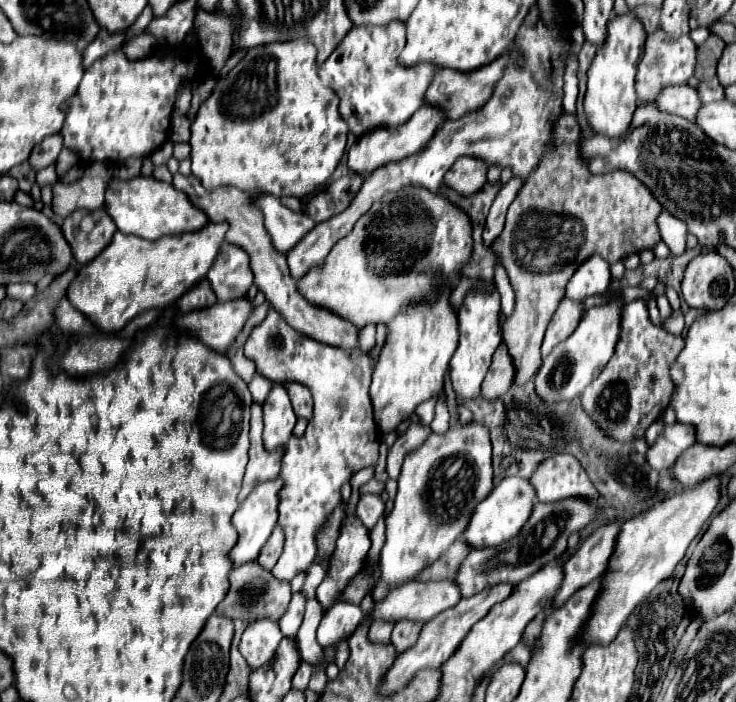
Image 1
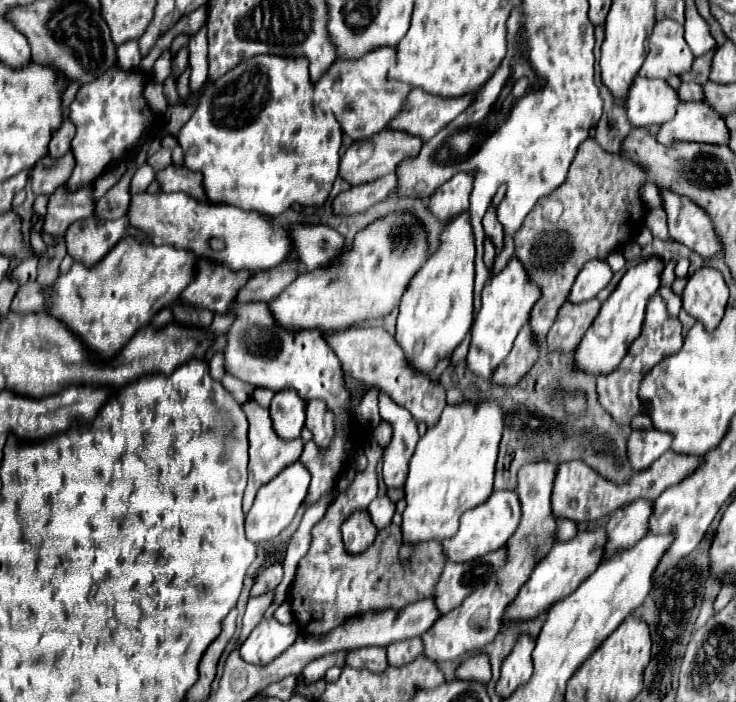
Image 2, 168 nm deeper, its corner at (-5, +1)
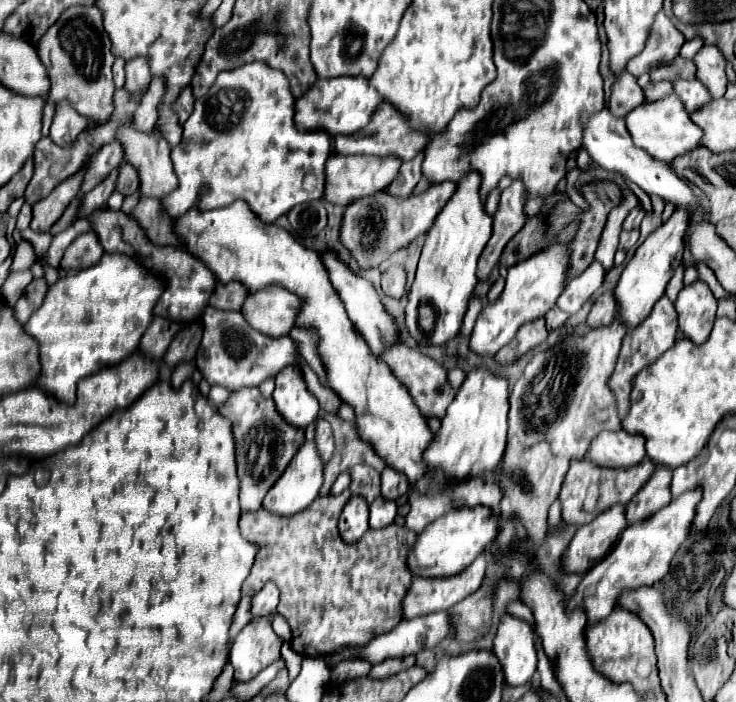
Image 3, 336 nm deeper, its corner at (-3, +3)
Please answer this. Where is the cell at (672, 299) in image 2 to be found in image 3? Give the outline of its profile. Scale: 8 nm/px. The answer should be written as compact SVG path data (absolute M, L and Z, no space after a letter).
M677 268L675 270L675 274L673 274L673 278L671 278L671 282L667 284L667 290L665 290L665 296L667 298L671 298L673 302L675 302L675 298L677 298L677 294L679 294L679 290L683 288L683 268Z

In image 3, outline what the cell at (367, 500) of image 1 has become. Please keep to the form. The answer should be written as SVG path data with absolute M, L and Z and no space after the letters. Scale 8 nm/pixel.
M379 496L373 500L369 510L371 510L371 518L369 518L371 528L383 528L383 526L389 526L393 522L393 518L397 514L397 504L393 500Z

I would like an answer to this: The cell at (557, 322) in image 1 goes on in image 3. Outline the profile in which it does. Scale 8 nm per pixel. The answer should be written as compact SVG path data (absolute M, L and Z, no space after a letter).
M601 294L589 314L587 314L587 326L589 328L595 328L595 326L607 326L613 322L613 316L615 316L615 310L617 310L617 302L613 298L613 294Z

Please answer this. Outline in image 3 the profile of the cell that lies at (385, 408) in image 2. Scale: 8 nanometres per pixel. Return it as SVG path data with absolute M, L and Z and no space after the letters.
M385 466L381 472L381 494L389 500L397 500L399 496L407 494L409 482L407 476L399 474L397 470L391 470L391 466Z

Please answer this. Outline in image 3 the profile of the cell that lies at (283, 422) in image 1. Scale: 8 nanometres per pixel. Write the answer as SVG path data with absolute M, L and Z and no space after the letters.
M293 366L283 368L275 378L275 392L273 392L275 408L287 422L293 426L307 428L319 416L319 402L309 392L305 378Z

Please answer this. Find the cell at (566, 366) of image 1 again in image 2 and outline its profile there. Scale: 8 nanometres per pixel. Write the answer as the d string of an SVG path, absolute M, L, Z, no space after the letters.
M651 256L645 262L629 268L621 282L617 284L615 292L603 302L601 312L597 316L597 322L589 328L585 338L581 340L579 348L575 350L577 366L593 376L611 372L617 368L617 364L623 360L625 352L629 350L629 344L641 334L641 326L645 320L645 310L649 304L649 298L659 290L661 286L661 272L665 268L665 262L659 256Z

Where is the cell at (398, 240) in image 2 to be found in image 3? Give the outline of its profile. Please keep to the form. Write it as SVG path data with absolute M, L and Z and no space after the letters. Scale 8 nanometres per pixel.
M269 286L259 292L251 292L241 312L255 330L273 338L287 336L295 328L299 298L281 286Z

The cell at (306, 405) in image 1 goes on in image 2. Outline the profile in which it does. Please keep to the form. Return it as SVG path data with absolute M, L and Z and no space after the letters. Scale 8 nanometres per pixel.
M311 400L307 404L307 422L305 426L313 432L313 440L321 450L327 450L335 436L335 416L325 408L323 400Z

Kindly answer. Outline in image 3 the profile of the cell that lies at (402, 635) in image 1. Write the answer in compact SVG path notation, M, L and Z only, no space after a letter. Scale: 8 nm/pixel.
M407 656L407 658L387 658L379 664L375 664L369 672L371 678L389 678L391 674L397 674L401 670L407 670L415 666L415 656Z

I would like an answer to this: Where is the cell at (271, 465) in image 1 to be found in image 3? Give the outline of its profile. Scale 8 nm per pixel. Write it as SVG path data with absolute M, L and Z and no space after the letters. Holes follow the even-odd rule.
M241 388L233 392L231 398L219 408L219 412L231 418L233 422L233 434L235 434L235 444L237 444L237 474L241 480L241 494L239 494L241 510L243 512L259 510L267 490L283 474L283 470L295 456L295 450L301 446L303 440L299 436L303 430L287 424L275 410L273 400L263 398L257 388ZM257 436L261 436L261 440L255 440ZM263 438L267 438L267 442ZM263 446L267 448L263 450Z

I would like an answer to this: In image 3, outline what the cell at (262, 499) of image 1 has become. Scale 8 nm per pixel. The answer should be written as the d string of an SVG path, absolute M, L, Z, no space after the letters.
M305 442L297 450L293 460L289 462L287 470L279 476L275 486L271 486L271 490L267 492L267 496L263 500L263 508L271 510L273 514L279 514L281 518L291 518L291 516L299 514L301 510L305 510L317 498L321 484L323 484L323 462L319 458L315 442Z

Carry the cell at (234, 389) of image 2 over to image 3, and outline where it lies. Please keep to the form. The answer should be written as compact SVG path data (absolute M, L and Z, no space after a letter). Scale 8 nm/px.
M211 386L211 392L209 392L209 402L213 402L215 406L223 406L223 402L231 396L231 392L223 386Z

